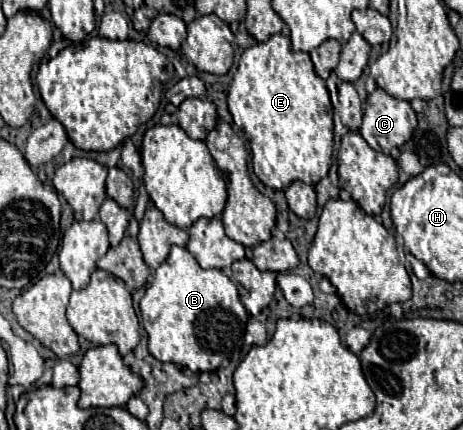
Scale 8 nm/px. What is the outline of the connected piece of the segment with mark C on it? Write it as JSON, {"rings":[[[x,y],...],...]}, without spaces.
{"rings":[[[375,89],[367,97],[359,131],[375,151],[389,155],[393,147],[405,145],[413,135],[413,127],[417,127],[417,117],[415,111],[411,113],[409,101],[395,99],[383,89]]]}

